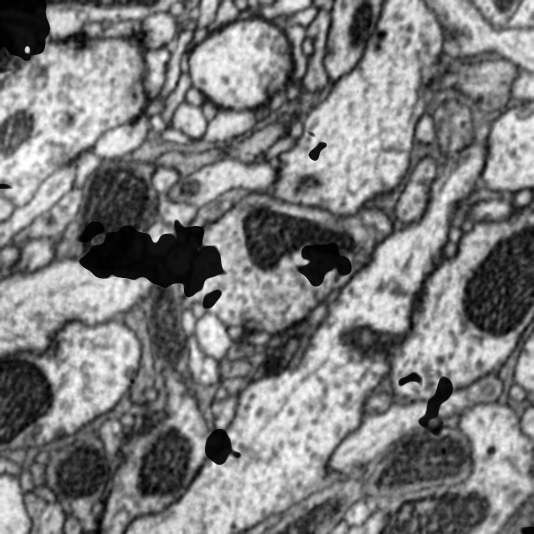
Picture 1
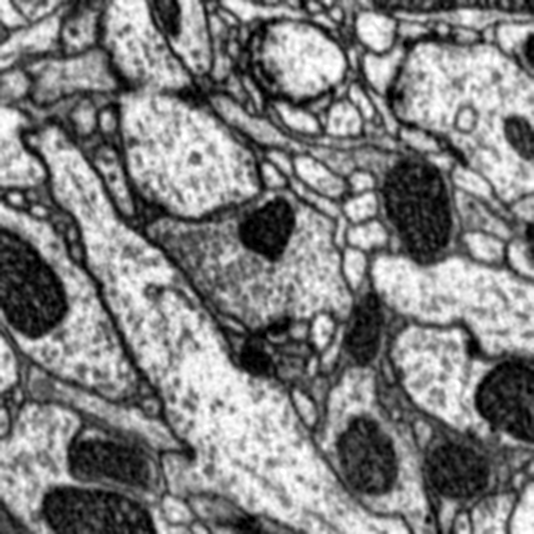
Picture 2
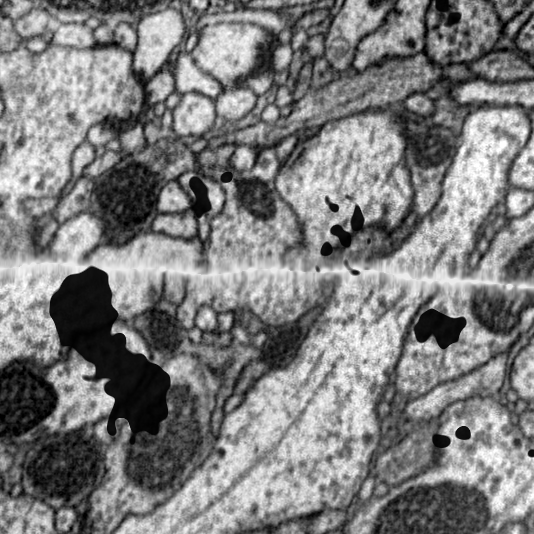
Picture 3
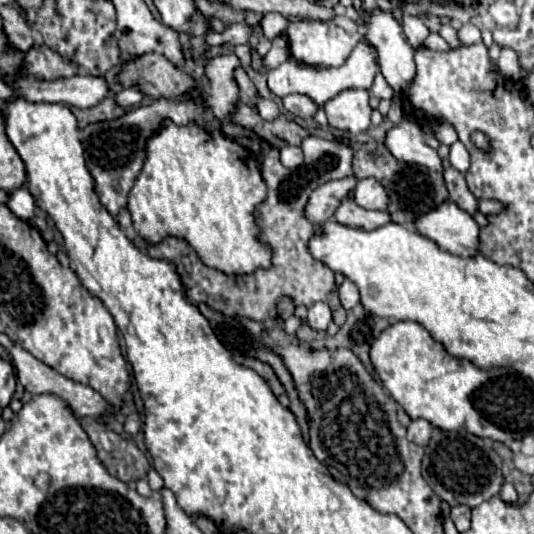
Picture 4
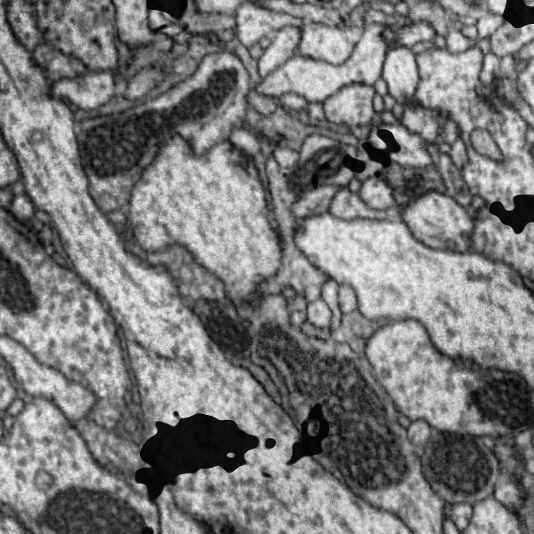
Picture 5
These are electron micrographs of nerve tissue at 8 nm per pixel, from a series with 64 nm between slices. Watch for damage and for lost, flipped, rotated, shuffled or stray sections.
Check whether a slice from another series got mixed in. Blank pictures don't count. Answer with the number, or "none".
none

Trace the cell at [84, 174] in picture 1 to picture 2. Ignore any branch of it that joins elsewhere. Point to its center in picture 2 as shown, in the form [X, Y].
[448, 158]

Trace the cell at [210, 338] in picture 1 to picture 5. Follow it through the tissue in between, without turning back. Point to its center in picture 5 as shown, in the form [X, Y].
[319, 314]

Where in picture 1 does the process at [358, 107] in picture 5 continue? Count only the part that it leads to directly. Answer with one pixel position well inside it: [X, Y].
[187, 118]

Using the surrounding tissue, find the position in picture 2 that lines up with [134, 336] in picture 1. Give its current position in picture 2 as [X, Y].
[399, 336]

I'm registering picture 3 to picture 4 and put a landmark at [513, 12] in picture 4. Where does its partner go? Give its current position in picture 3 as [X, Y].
[28, 12]

